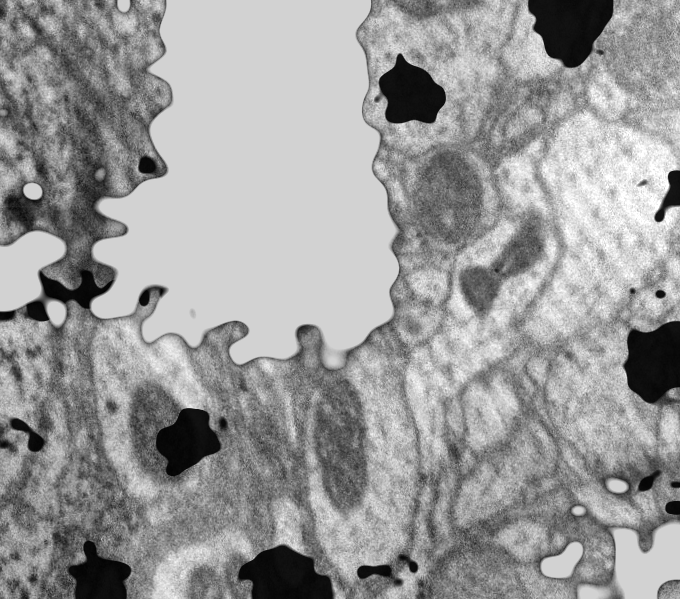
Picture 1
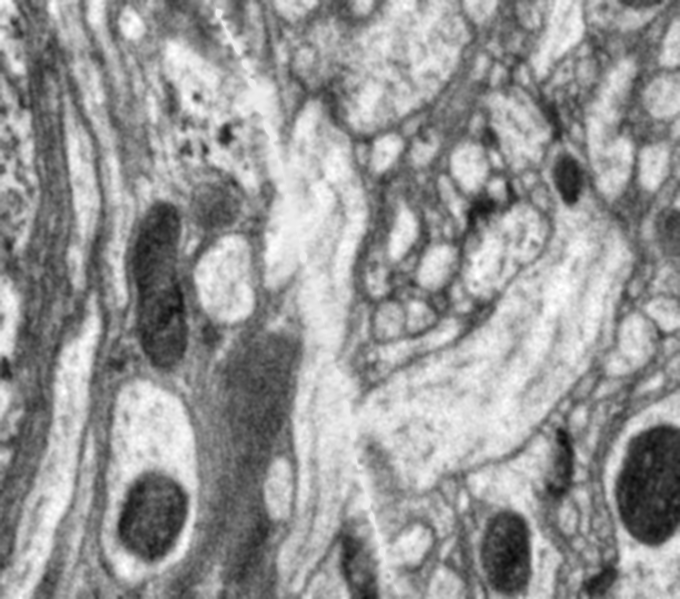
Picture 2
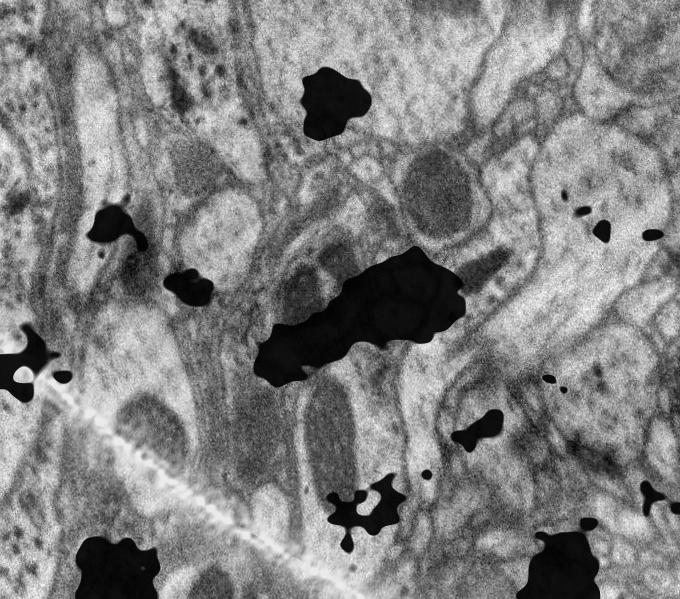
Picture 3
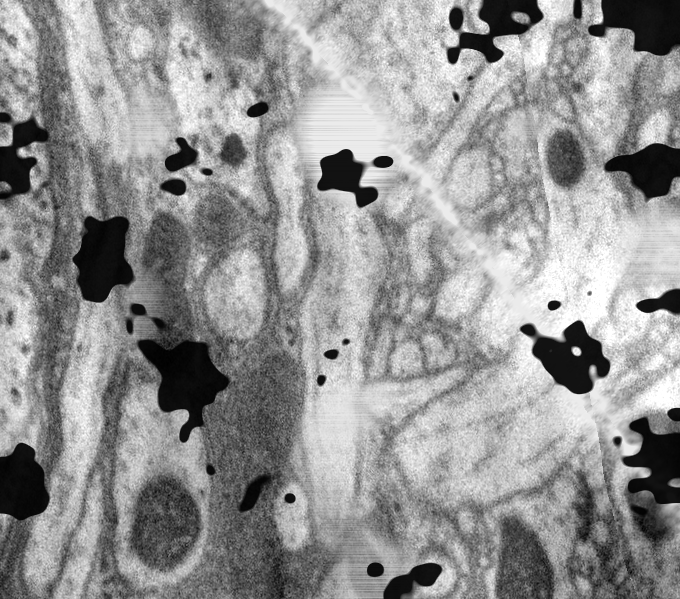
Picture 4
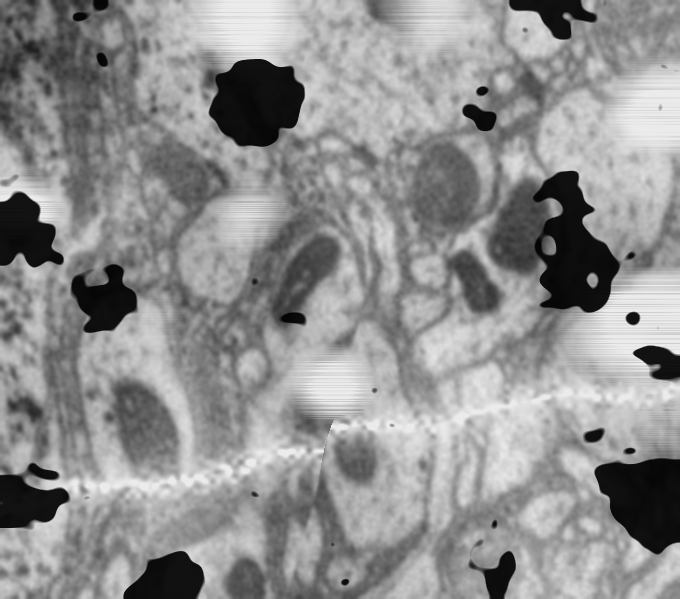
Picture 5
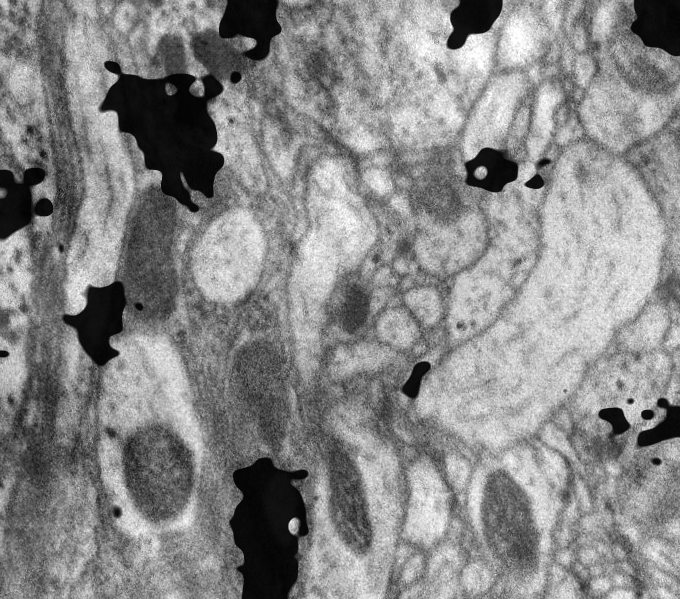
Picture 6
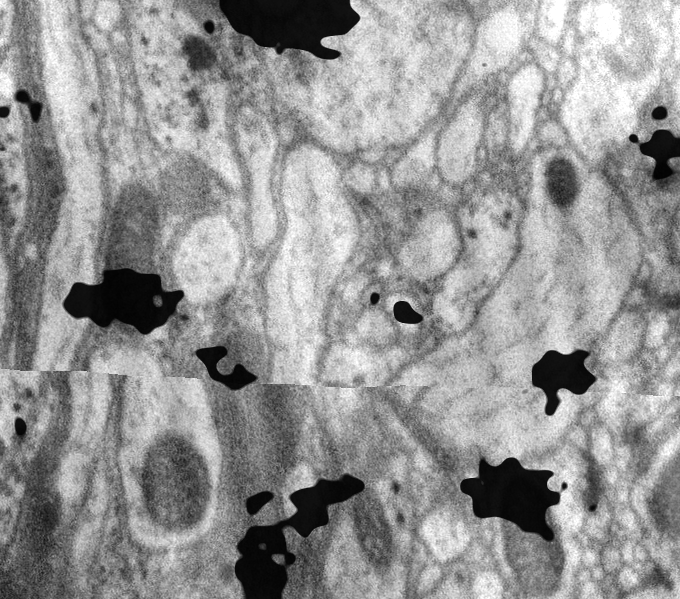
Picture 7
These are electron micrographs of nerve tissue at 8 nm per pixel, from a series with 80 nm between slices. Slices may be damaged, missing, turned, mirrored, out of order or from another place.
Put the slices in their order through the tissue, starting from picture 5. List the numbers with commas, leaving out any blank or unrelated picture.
5, 1, 3, 6, 7, 4, 2

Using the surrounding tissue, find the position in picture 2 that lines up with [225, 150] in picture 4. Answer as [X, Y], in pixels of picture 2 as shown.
[218, 132]

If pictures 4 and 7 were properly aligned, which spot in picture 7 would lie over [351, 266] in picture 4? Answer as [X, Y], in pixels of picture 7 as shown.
[319, 235]

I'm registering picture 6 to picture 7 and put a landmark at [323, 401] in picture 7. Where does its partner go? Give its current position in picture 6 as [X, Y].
[303, 400]

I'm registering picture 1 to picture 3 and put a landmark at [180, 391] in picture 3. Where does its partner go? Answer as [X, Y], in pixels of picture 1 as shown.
[189, 397]

